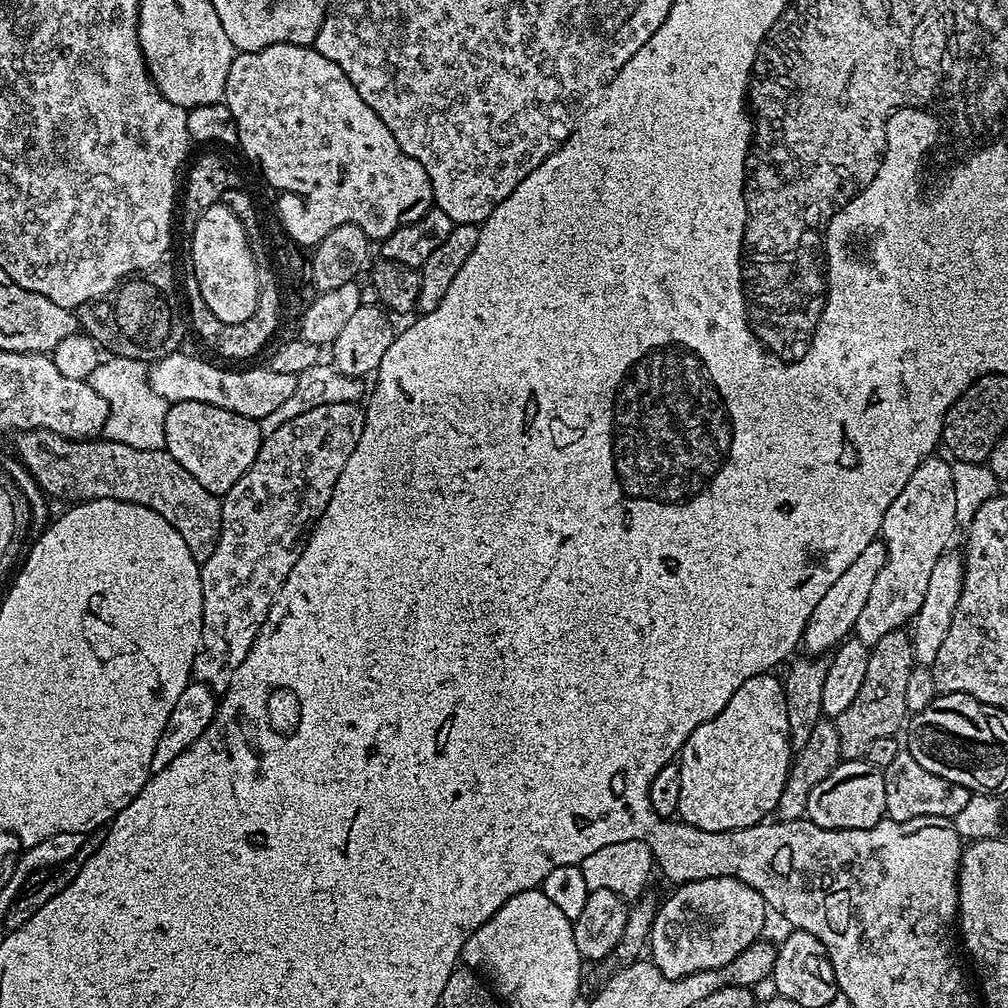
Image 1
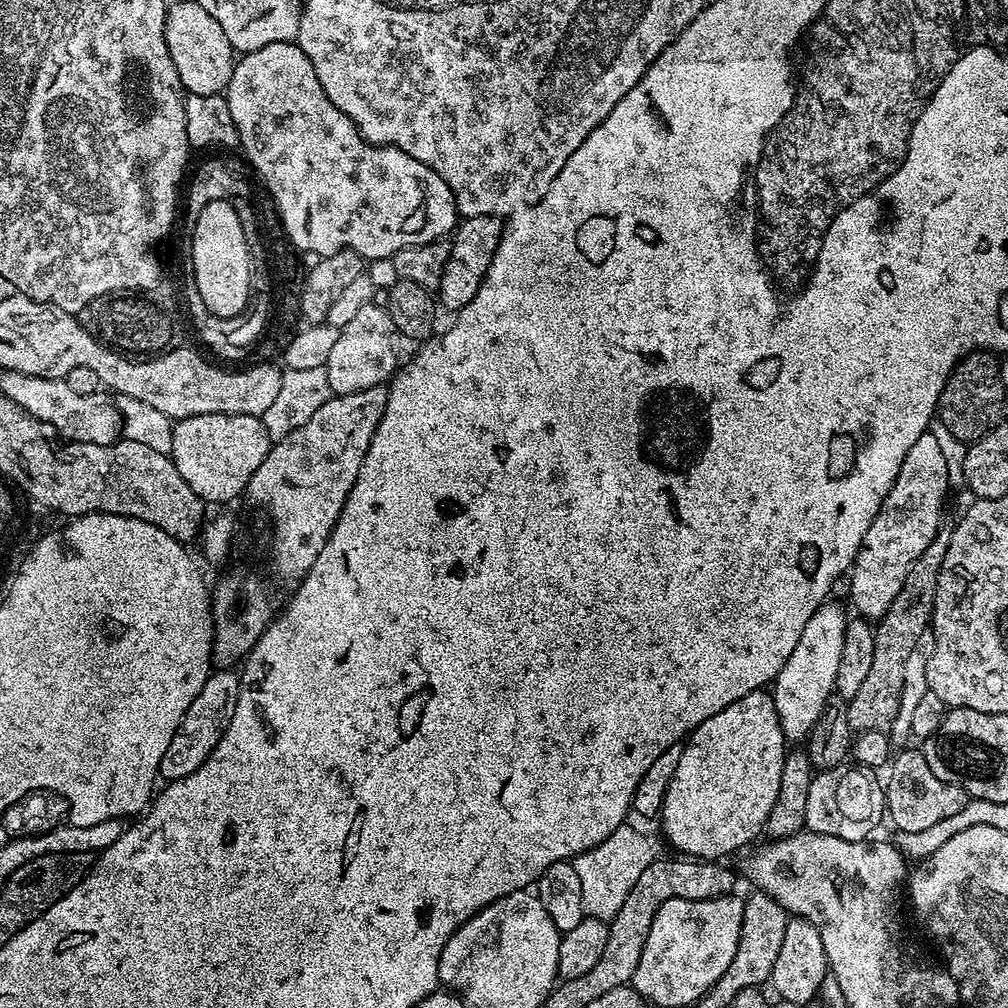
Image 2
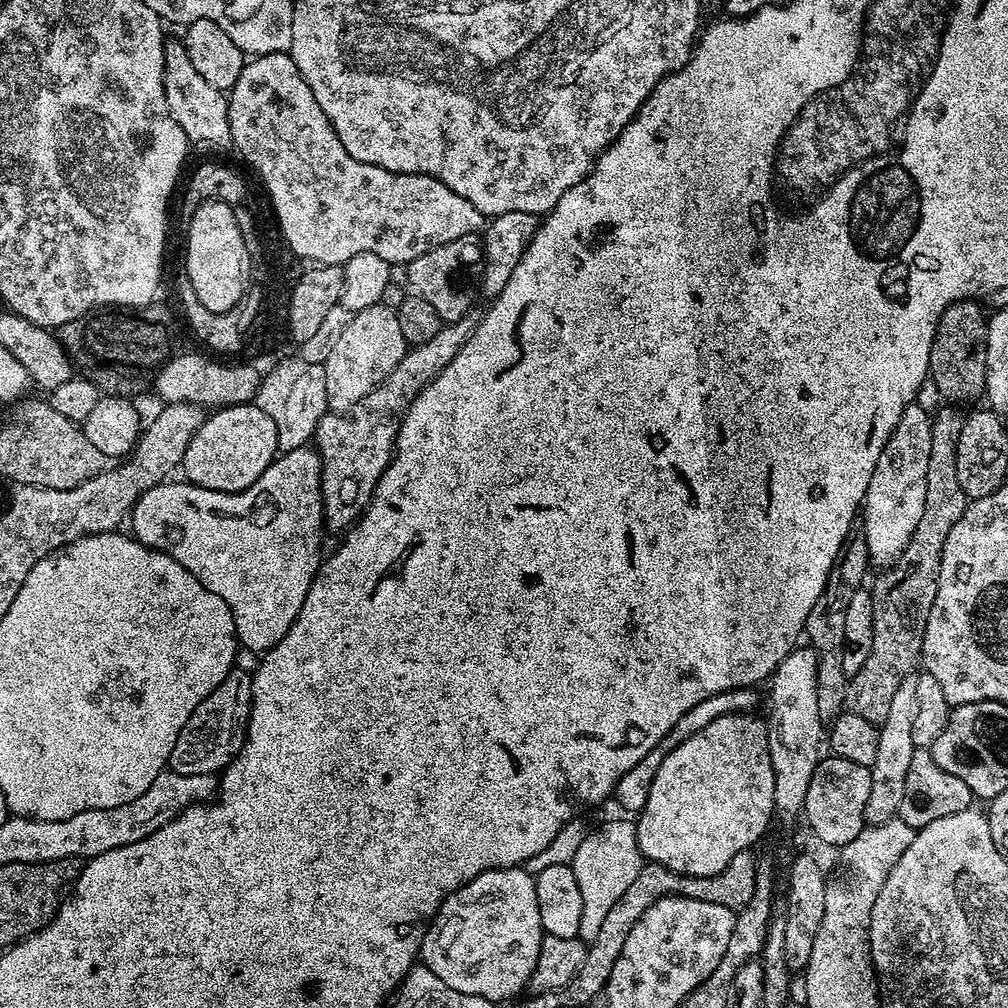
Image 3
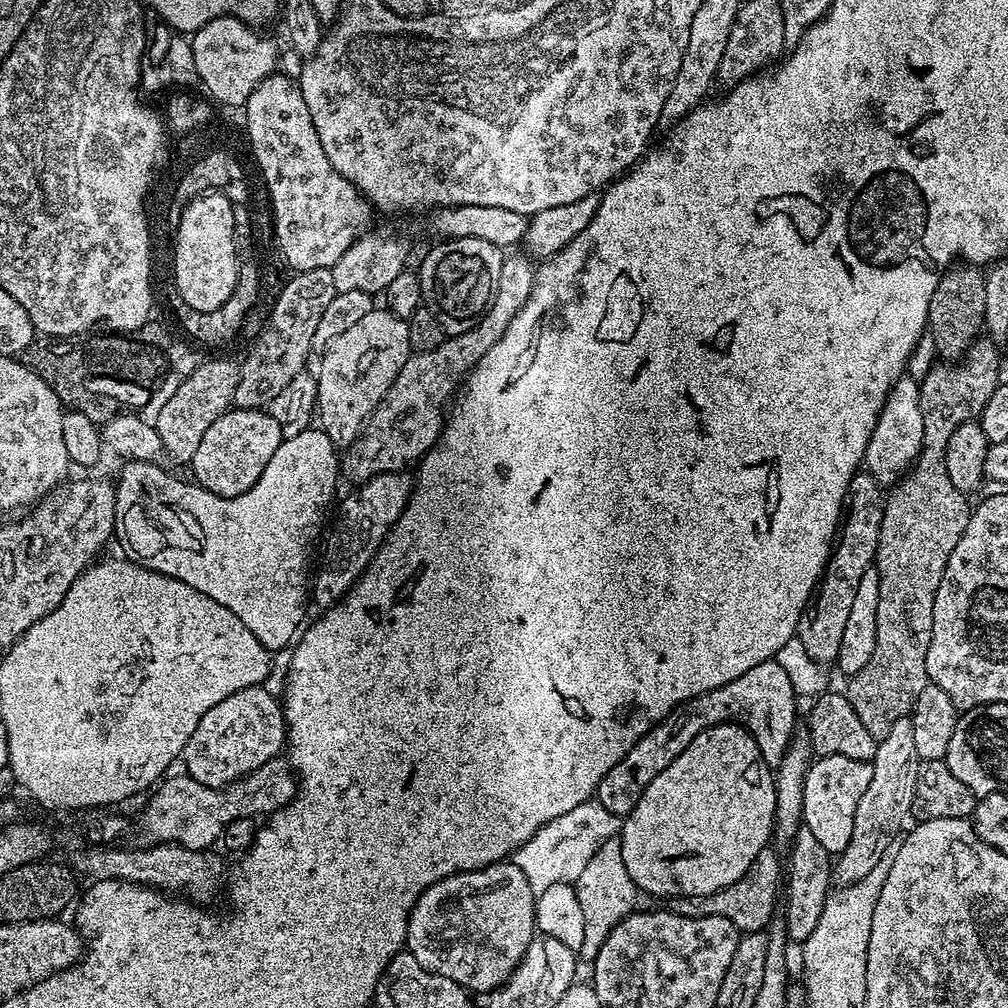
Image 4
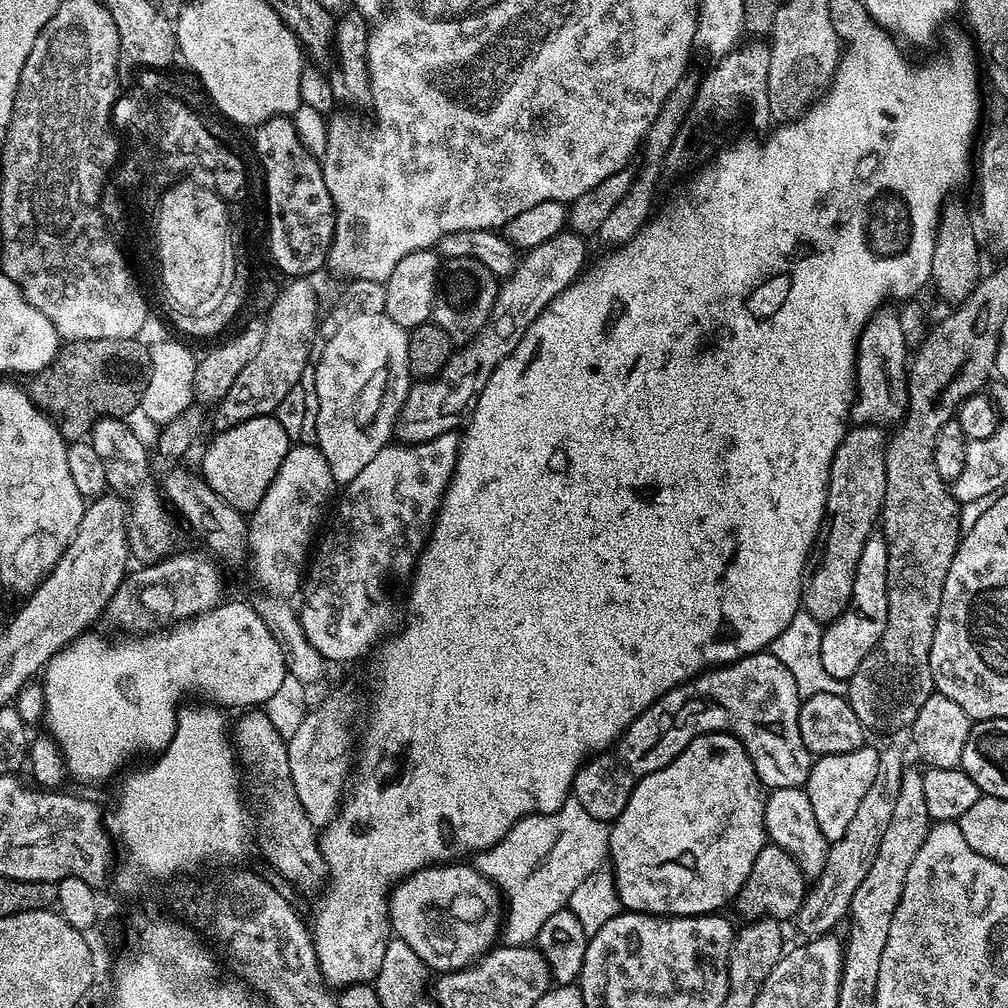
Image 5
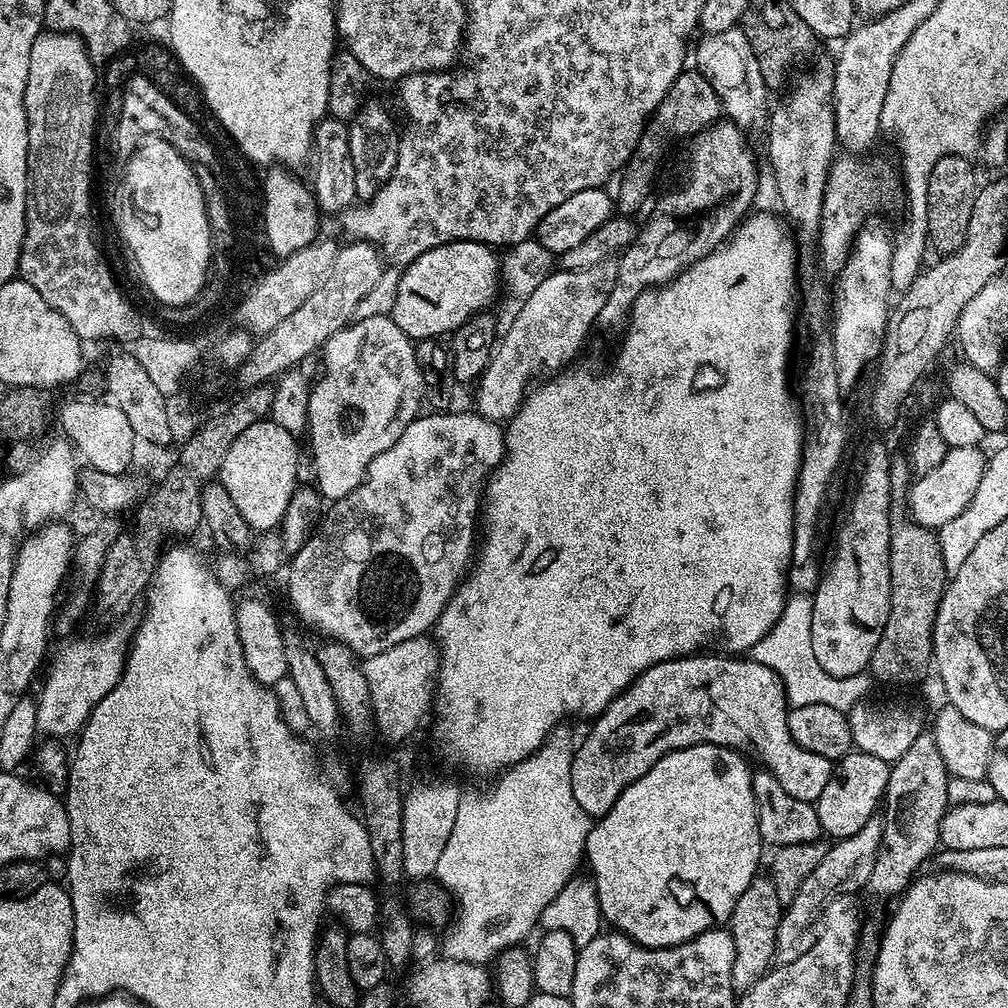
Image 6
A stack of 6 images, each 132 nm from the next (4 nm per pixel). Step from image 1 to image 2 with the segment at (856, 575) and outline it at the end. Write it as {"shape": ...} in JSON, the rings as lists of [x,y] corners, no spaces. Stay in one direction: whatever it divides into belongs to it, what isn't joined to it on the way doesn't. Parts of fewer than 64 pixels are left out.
{"shape":[[[822,603],[814,614],[810,614],[810,622],[806,622],[802,638],[798,638],[798,646],[794,646],[790,658],[786,658],[770,688],[784,738],[788,742],[807,741],[814,722],[818,722],[825,704],[834,695],[846,615],[838,605],[832,603]]]}

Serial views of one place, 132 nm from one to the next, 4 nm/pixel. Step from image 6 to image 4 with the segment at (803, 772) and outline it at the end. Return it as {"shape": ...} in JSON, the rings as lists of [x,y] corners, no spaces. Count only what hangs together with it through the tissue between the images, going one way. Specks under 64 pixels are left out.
{"shape":[[[775,658],[762,662],[754,666],[754,670],[746,670],[742,678],[734,678],[734,682],[726,682],[726,686],[718,686],[706,694],[696,696],[693,700],[687,700],[669,716],[659,720],[648,731],[647,739],[664,740],[664,748],[633,748],[630,754],[626,754],[626,758],[622,758],[622,762],[618,762],[618,766],[614,766],[614,770],[610,770],[610,774],[606,774],[606,778],[602,778],[602,782],[598,782],[594,798],[599,804],[606,806],[610,814],[621,818],[628,816],[634,810],[634,806],[638,806],[638,798],[642,798],[646,786],[650,786],[650,782],[658,778],[665,762],[673,756],[682,754],[682,750],[690,746],[690,742],[699,732],[725,722],[739,724],[745,728],[754,738],[754,742],[758,742],[762,758],[769,768],[779,769],[792,737],[798,731],[796,703],[798,697],[794,686],[790,686],[786,670],[778,666]]]}

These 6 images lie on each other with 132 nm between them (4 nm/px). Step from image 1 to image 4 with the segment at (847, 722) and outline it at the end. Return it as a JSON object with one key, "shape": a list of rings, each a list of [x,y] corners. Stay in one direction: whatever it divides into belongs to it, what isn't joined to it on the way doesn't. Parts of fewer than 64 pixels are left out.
{"shape":[[[977,338],[959,360],[955,362],[936,362],[936,365],[925,374],[924,380],[921,379],[919,381],[920,409],[922,410],[922,446],[912,467],[895,484],[891,485],[889,492],[892,493],[887,493],[884,502],[884,513],[882,514],[882,534],[878,538],[878,550],[876,551],[876,559],[874,561],[874,566],[878,570],[878,638],[874,642],[874,654],[870,654],[870,662],[866,662],[866,666],[862,666],[862,670],[858,670],[858,674],[854,674],[847,681],[848,688],[846,687],[846,695],[850,706],[854,706],[854,714],[858,714],[862,726],[866,726],[866,730],[870,730],[870,734],[877,742],[882,738],[886,738],[886,734],[890,734],[890,729],[893,728],[894,722],[898,722],[898,718],[908,716],[911,713],[912,707],[918,702],[918,694],[922,694],[922,690],[926,690],[926,686],[930,683],[926,674],[926,650],[930,650],[930,634],[934,626],[934,594],[942,582],[942,574],[946,570],[946,562],[950,558],[954,546],[958,546],[958,538],[962,538],[962,534],[966,530],[970,515],[969,497],[965,493],[960,492],[958,486],[954,486],[954,482],[950,482],[950,474],[946,474],[946,446],[950,442],[954,430],[958,430],[958,426],[962,426],[966,421],[976,420],[979,417],[980,411],[986,406],[986,401],[990,398],[990,394],[994,394],[994,390],[1001,384],[999,350],[1001,349],[995,340]]]}

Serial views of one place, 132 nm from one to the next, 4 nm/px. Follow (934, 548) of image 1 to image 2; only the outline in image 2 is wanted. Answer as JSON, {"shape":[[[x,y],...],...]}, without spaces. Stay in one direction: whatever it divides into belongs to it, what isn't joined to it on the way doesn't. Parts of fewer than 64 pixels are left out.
{"shape":[[[930,430],[923,432],[910,450],[906,450],[894,486],[890,486],[884,495],[884,501],[880,503],[874,522],[870,522],[870,530],[866,530],[850,569],[852,604],[863,619],[869,622],[879,620],[886,610],[890,610],[890,602],[898,598],[898,590],[902,590],[902,582],[906,582],[910,566],[918,554],[930,546],[937,529],[942,526],[940,511],[944,508],[947,492],[950,492],[950,485],[946,458],[934,434]]]}

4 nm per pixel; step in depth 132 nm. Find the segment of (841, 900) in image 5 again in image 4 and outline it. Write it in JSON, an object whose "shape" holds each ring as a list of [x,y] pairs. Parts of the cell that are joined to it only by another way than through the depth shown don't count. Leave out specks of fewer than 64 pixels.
{"shape":[[[908,716],[898,718],[898,722],[894,722],[890,729],[890,734],[878,741],[876,756],[870,761],[874,778],[870,778],[870,786],[866,786],[866,794],[862,794],[858,810],[854,810],[854,834],[850,834],[846,850],[839,852],[834,860],[834,880],[837,885],[852,884],[865,878],[880,860],[889,855],[897,839],[896,831],[912,812],[920,761],[918,750],[914,750],[914,726],[911,719]]]}

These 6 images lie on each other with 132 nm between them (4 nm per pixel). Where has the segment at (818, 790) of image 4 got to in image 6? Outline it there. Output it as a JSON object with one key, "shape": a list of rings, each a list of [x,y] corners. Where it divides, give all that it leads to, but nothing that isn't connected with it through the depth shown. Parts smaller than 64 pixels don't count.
{"shape":[[[853,750],[835,761],[830,782],[826,782],[822,798],[818,798],[815,803],[821,833],[828,835],[829,832],[836,840],[845,840],[858,834],[858,830],[862,830],[862,826],[866,826],[866,822],[877,813],[889,778],[890,764],[873,754]]]}

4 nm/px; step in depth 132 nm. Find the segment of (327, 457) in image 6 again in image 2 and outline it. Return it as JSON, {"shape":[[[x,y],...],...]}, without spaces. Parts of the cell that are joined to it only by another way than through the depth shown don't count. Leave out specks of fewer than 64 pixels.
{"shape":[[[374,303],[362,306],[362,310],[354,314],[354,319],[340,329],[338,342],[334,342],[334,347],[330,350],[326,367],[332,393],[337,396],[354,394],[358,390],[370,390],[370,386],[391,381],[398,368],[396,340],[398,341],[398,333],[388,309],[380,308]]]}

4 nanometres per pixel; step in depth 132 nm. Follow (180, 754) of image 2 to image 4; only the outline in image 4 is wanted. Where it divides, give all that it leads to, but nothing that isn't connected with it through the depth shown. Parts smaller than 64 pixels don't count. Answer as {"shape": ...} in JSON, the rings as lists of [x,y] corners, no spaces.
{"shape":[[[257,686],[238,690],[230,698],[222,698],[218,706],[210,706],[198,722],[198,730],[190,734],[182,753],[183,771],[202,786],[227,788],[235,780],[261,771],[271,760],[277,759],[286,748],[284,710],[279,699]]]}

